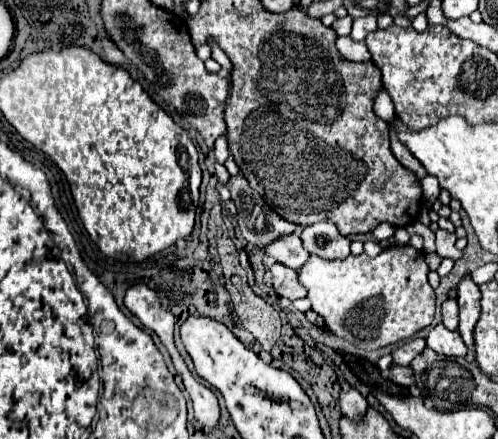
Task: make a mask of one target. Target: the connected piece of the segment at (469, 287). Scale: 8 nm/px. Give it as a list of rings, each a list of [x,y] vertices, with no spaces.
[[[471,276],[463,278],[457,288],[457,302],[459,302],[459,328],[465,346],[467,346],[467,360],[473,362],[473,328],[481,314],[481,292],[479,286],[471,280]]]

